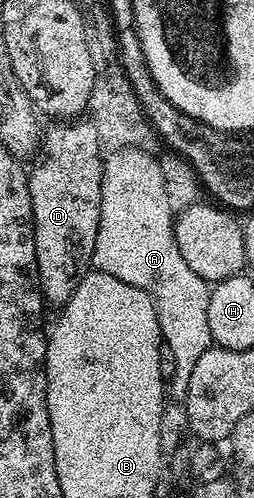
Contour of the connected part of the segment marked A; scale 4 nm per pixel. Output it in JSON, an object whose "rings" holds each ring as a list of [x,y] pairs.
{"rings":[[[119,148],[110,151],[104,157],[105,169],[101,183],[101,217],[99,218],[99,234],[95,234],[95,250],[92,267],[103,274],[111,274],[111,278],[119,278],[119,282],[127,282],[127,286],[135,286],[143,290],[153,299],[153,305],[159,318],[161,339],[171,346],[175,358],[175,374],[168,381],[167,392],[174,401],[184,401],[187,386],[191,382],[191,370],[195,370],[195,362],[208,348],[214,347],[211,338],[211,326],[207,322],[207,302],[211,291],[210,281],[199,278],[191,266],[187,266],[187,258],[179,254],[179,242],[175,238],[175,209],[165,185],[165,175],[161,169],[162,161],[153,157],[152,151],[143,148]]]}

